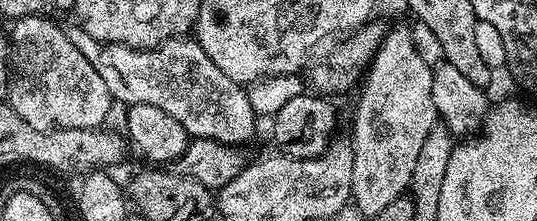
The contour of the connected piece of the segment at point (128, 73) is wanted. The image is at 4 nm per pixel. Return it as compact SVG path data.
M77 24L71 25L67 32L72 44L95 67L96 74L103 79L113 101L125 106L138 104L159 107L164 113L175 118L193 139L210 139L220 141L221 144L242 146L253 136L258 115L252 110L247 89L234 79L228 78L212 58L204 53L204 48L197 39L188 36L174 37L165 40L156 48L142 49L96 40Z

